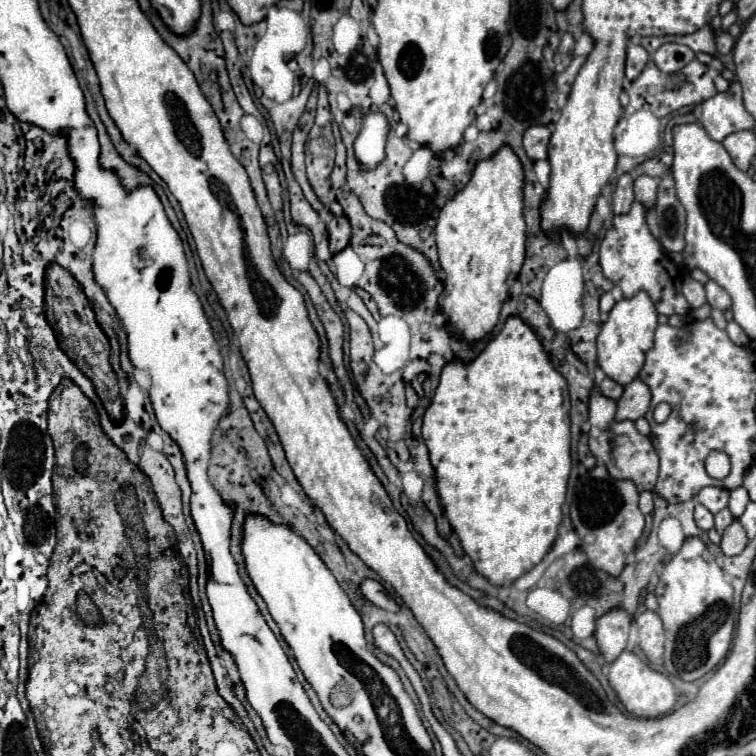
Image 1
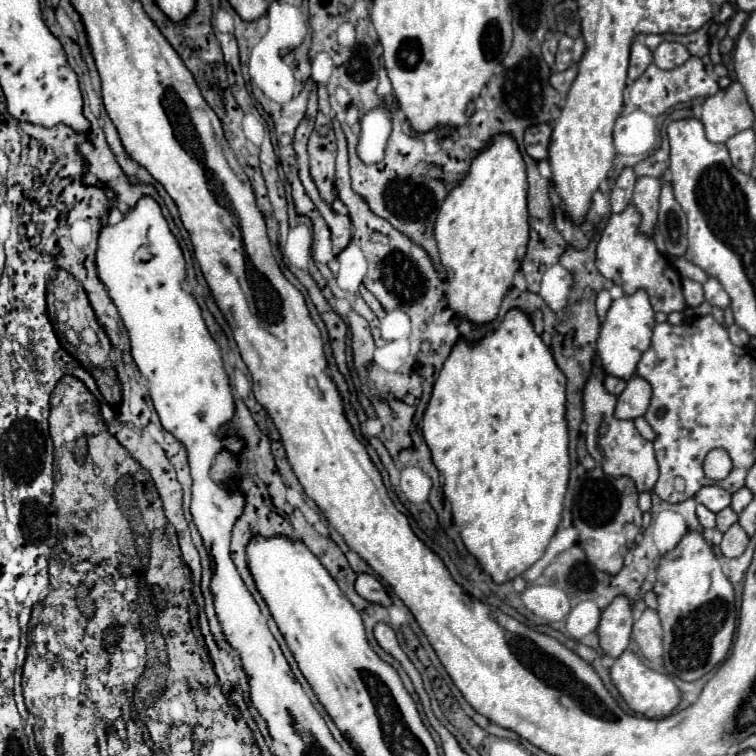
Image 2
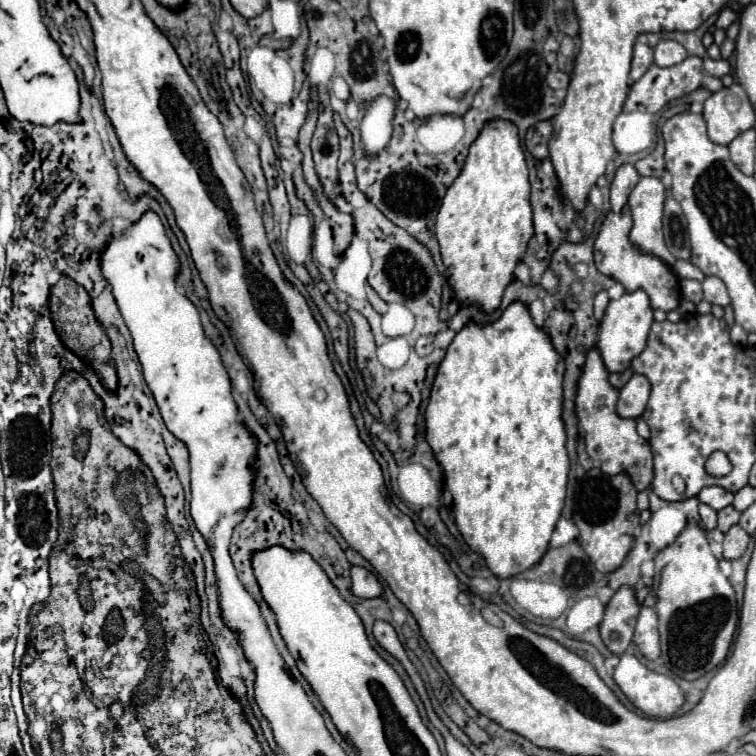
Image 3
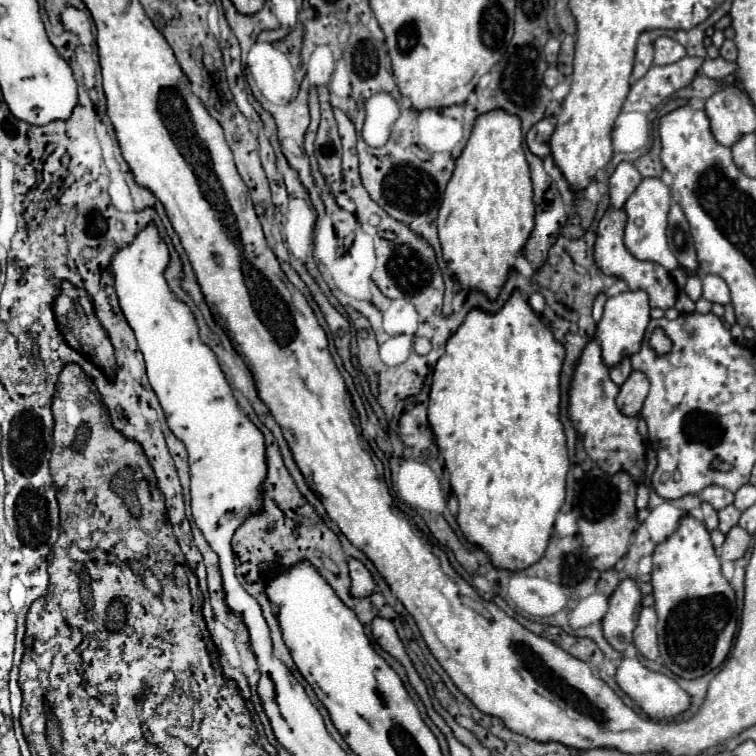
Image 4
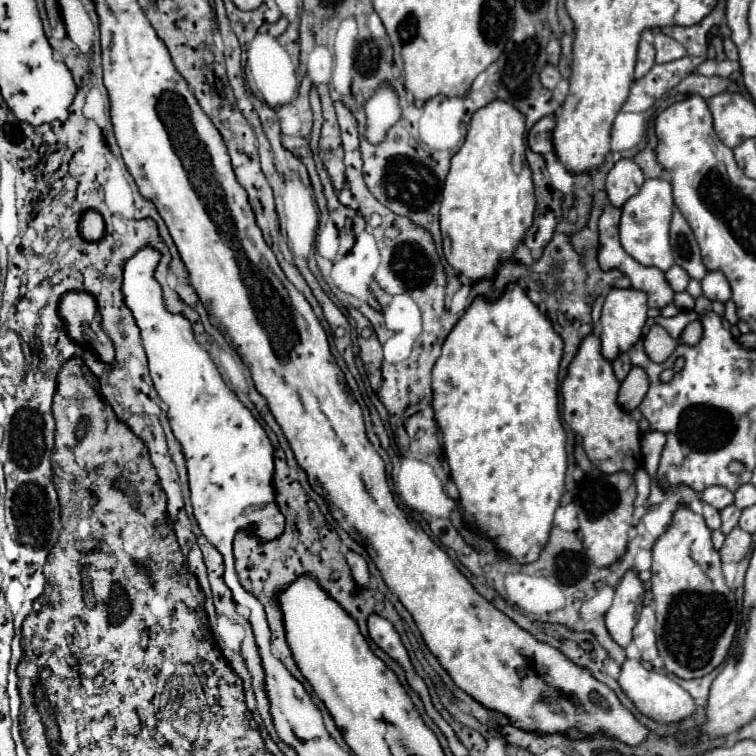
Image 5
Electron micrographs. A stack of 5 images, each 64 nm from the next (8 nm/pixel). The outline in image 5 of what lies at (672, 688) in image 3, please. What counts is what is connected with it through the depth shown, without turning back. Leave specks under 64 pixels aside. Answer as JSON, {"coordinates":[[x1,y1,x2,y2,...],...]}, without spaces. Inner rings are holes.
{"coordinates":[[626,660,622,664,618,684,644,716,648,716,648,718,652,718,654,722,660,722,660,724,678,724,686,718,690,718,696,710,692,696,684,688,680,688,674,680,670,680,664,674,646,670,638,660]]}

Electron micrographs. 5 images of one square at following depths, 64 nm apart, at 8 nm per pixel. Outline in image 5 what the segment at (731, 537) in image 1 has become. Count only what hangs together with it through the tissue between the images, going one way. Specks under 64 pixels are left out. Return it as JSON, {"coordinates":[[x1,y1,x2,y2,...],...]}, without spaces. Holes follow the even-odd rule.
{"coordinates":[[734,528,726,540,724,546,720,548,720,558,722,562,740,562,742,558,748,556,752,548,752,538,748,532,744,532,742,528]]}

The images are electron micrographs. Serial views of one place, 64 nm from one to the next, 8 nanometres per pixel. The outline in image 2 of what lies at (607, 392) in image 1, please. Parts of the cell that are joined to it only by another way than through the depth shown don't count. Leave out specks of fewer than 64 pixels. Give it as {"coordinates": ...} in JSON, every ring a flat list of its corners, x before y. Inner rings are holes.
{"coordinates":[[606,376,606,380,604,380,606,390,608,390,610,394,616,394,616,396,618,396,618,394,624,390,624,384,626,384,626,380,616,378,616,376]]}

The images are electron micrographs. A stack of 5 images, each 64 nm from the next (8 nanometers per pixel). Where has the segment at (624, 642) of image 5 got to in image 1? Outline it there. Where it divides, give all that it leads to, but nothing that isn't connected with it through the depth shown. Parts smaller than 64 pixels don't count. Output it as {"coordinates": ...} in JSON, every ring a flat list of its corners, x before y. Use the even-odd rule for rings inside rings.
{"coordinates":[[614,606,596,620,594,636,606,662,614,662,620,656,620,652,626,648,630,622,632,618,622,606]]}

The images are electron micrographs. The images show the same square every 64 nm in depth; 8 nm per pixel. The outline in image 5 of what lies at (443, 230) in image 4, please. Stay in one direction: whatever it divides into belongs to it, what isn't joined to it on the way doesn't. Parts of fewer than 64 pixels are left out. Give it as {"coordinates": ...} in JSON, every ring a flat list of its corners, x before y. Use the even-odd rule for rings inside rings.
{"coordinates":[[492,100,484,108,472,114,464,146,452,156,450,172,446,177,446,186,442,189,442,206,440,206,440,230,444,240,444,256,448,264,470,276,472,280,482,280,494,276,498,262,502,258,512,258,514,248,524,238,526,228,532,224,534,216,534,184,530,166,526,160,526,120,518,108,512,108,506,100]]}

